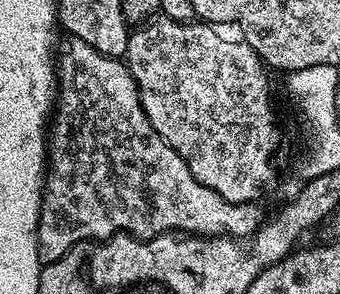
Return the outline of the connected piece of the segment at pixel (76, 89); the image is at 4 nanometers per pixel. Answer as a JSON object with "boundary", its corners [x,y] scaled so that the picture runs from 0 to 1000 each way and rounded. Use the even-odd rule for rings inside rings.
{"boundary":[[[200,126],[194,139],[168,184],[168,344],[144,418],[126,718],[109,789],[118,895],[179,884],[235,823],[329,810],[335,796],[459,810],[465,796],[524,789],[603,810],[735,810],[779,752],[771,697],[676,687],[638,667],[626,639],[603,639],[556,585],[556,558],[438,422],[409,303],[371,221],[347,197],[312,197],[232,129]]]}

